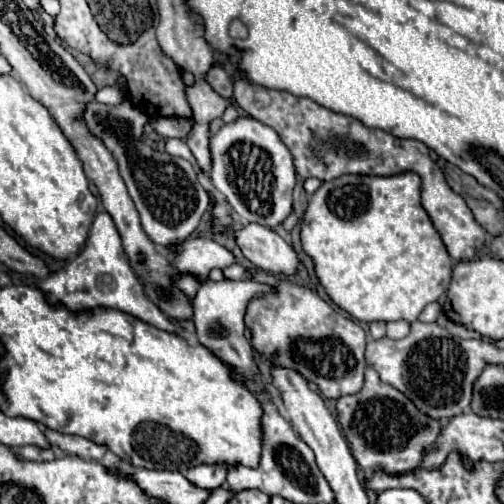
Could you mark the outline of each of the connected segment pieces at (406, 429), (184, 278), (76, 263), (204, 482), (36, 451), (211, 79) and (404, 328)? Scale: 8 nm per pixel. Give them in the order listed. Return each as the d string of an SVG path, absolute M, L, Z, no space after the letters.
M368 367L364 387L348 397L340 397L338 403L340 427L348 439L350 453L364 471L384 469L388 473L408 473L422 465L422 451L434 449L434 441L440 433L440 421L420 413L416 405L392 385L378 379L378 373Z
M184 273L184 275L178 275L178 287L182 287L182 291L186 291L186 295L190 295L190 299L194 299L194 291L198 291L198 277L196 275L190 275L190 273Z
M108 213L96 215L92 229L90 229L90 235L86 239L86 245L64 269L60 269L58 273L50 275L46 279L34 279L32 277L26 283L40 287L46 293L50 303L62 303L64 307L68 307L72 311L110 307L110 309L118 309L118 311L124 311L128 315L134 315L134 317L154 325L162 331L182 333L178 323L174 323L172 319L166 319L162 315L162 311L158 311L158 307L154 307L154 303L150 303L150 299L146 299L142 285L138 283L134 271L130 269L130 265L126 261L126 253L122 249L120 235L118 235L116 225Z
M212 463L186 471L186 477L202 489L218 489L226 479L226 471L226 463Z
M24 445L24 447L18 447L14 449L16 455L20 459L32 459L32 461L48 461L48 459L56 459L56 449L54 447L48 447L48 449L40 449L40 447L34 447L34 445Z
M212 67L210 73L208 73L208 83L214 87L214 91L218 91L224 99L228 99L232 95L232 83L230 83L230 77L226 75L224 69L218 69L218 67Z
M406 321L388 323L388 337L392 337L392 339L402 339L408 331L410 331L410 323L406 323Z

